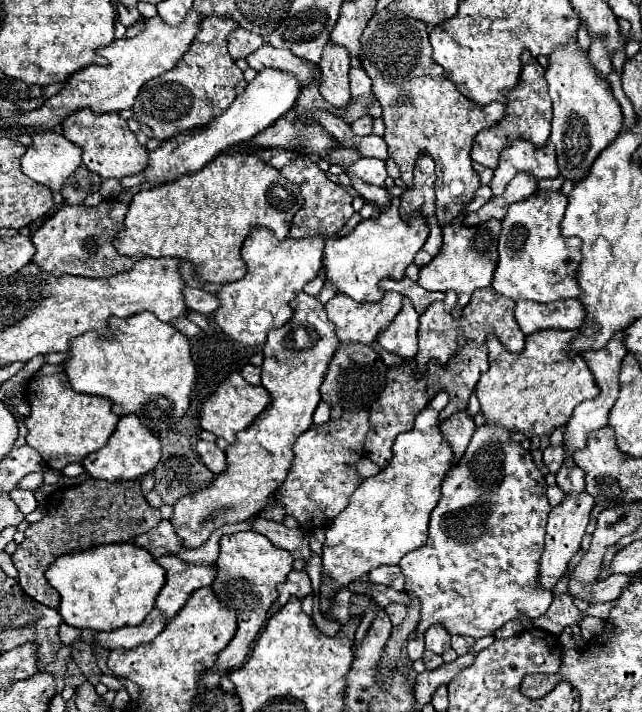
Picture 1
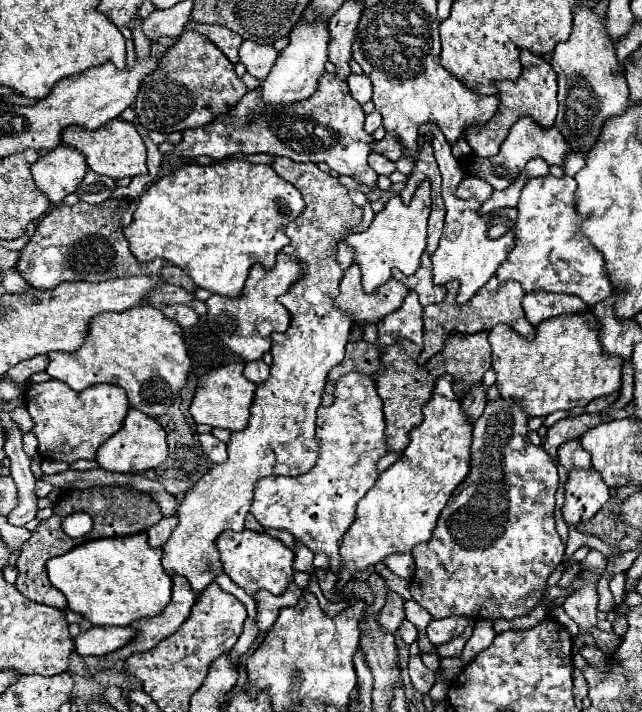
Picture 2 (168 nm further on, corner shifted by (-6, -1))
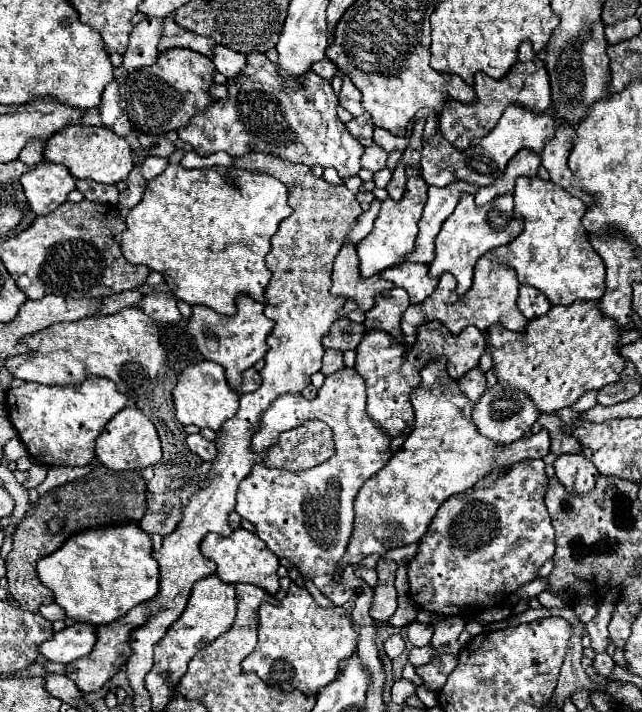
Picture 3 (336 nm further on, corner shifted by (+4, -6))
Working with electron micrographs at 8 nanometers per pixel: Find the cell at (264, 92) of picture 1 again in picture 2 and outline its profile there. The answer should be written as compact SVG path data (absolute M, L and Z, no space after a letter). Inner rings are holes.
M298 22L290 34L290 44L280 52L276 64L272 66L272 72L262 82L260 108L292 106L296 102L310 98L316 92L318 78L324 74L324 64L328 60L328 42L330 34L322 22L318 24Z

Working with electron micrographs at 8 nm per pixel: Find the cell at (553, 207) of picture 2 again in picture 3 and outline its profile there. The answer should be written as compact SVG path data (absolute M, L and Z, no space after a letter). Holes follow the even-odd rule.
M518 177L514 189L514 213L524 219L524 231L506 247L496 249L496 259L518 273L520 283L528 283L550 299L552 305L570 305L574 301L602 299L604 263L592 249L588 233L582 227L586 205L568 195L562 187L540 177Z

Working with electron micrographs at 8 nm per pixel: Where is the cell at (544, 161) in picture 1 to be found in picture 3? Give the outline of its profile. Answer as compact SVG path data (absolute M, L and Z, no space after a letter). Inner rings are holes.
M508 105L498 121L498 125L484 137L480 139L474 139L470 143L468 149L464 151L458 151L456 147L448 145L448 143L442 143L440 147L440 155L442 155L442 161L440 165L448 171L452 171L458 179L464 179L464 181L470 181L470 183L476 183L478 187L482 185L492 185L498 177L502 177L504 173L504 167L506 163L524 147L528 149L534 149L534 153L540 153L542 147L544 147L544 141L548 137L554 135L554 119L552 115L548 113L536 113L536 111L530 111L522 105Z

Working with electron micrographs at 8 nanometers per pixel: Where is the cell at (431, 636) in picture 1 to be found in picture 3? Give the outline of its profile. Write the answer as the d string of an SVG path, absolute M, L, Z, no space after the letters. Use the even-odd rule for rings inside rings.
M414 621L414 623L408 625L408 631L406 631L406 633L408 633L408 641L410 641L414 647L424 647L424 645L430 643L432 633L434 633L434 627L428 625L428 623L418 623L418 621Z

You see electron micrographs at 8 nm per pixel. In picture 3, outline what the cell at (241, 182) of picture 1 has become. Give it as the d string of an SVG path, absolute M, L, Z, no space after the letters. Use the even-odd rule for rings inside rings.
M166 165L166 169L154 177L152 181L146 183L146 191L142 195L142 201L130 209L128 217L126 217L126 231L120 233L116 237L116 241L120 243L122 255L134 263L134 265L146 265L152 271L158 271L164 275L164 281L168 283L172 295L176 299L182 299L190 305L204 305L214 309L220 315L232 315L236 313L236 297L238 295L250 295L256 301L262 301L266 305L264 299L264 289L272 277L270 269L264 263L266 253L270 251L270 239L272 235L278 231L278 225L282 219L286 219L290 215L290 207L288 207L288 189L284 183L280 183L278 179L270 177L270 175L262 175L262 173L254 173L254 171L244 171L244 169L236 169L236 167L204 167L204 169L184 169L182 165Z

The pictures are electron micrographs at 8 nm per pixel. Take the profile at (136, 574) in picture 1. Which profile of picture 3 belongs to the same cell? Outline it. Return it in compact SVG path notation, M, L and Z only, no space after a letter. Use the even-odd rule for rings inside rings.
M126 521L126 525L100 525L76 533L64 541L64 547L40 559L36 571L66 615L90 625L110 623L148 601L158 593L160 579L158 563L152 557L152 539L134 521Z

